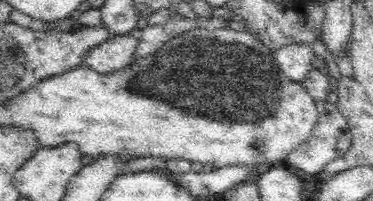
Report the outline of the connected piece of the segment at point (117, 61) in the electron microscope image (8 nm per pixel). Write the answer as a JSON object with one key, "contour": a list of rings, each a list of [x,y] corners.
{"contour":[[[126,34],[113,35],[109,39],[91,48],[83,57],[81,65],[97,73],[111,73],[125,68],[132,60],[138,40]]]}

